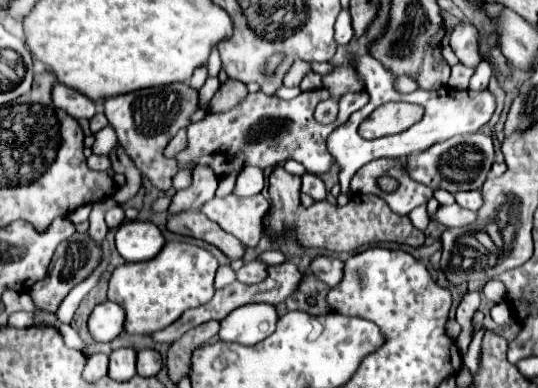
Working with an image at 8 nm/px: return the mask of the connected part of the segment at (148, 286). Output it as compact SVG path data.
M166 243L150 261L116 267L108 285L108 301L124 309L124 329L130 335L152 335L174 323L186 309L210 301L214 295L216 269L218 261L206 249L190 243Z

